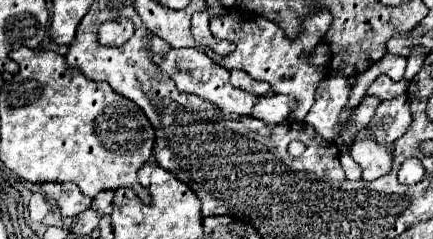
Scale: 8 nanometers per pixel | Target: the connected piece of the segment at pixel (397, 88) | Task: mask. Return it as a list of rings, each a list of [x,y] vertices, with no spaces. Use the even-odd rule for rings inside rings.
[[[378,76],[366,90],[366,96],[374,96],[380,100],[390,100],[398,94],[404,94],[402,82],[392,82],[388,76]]]

